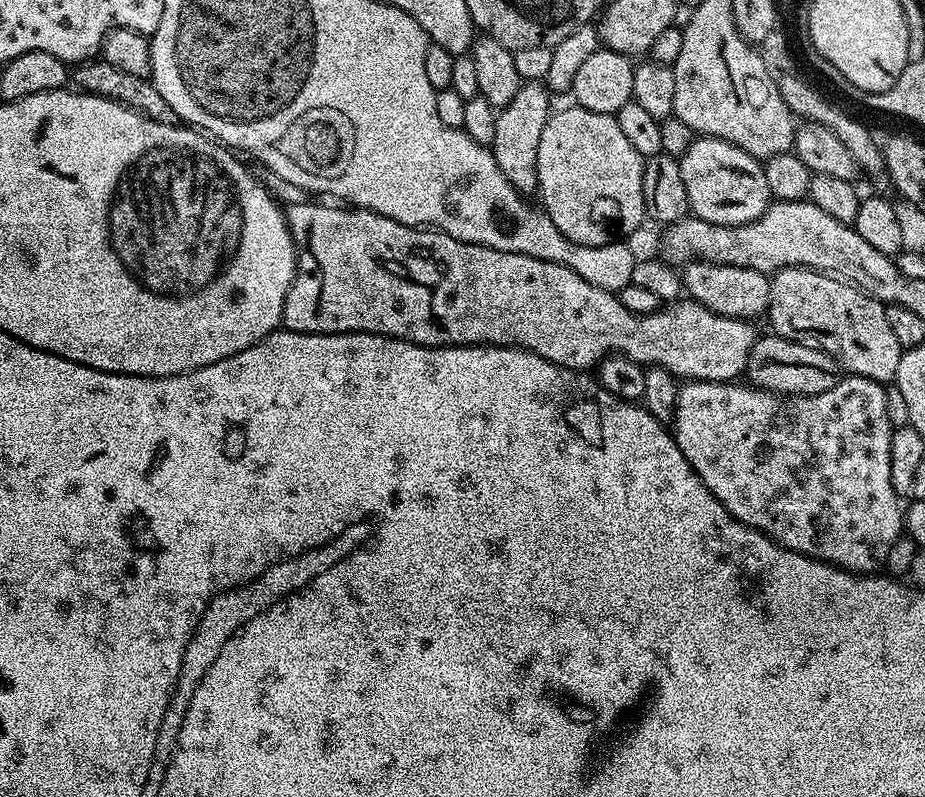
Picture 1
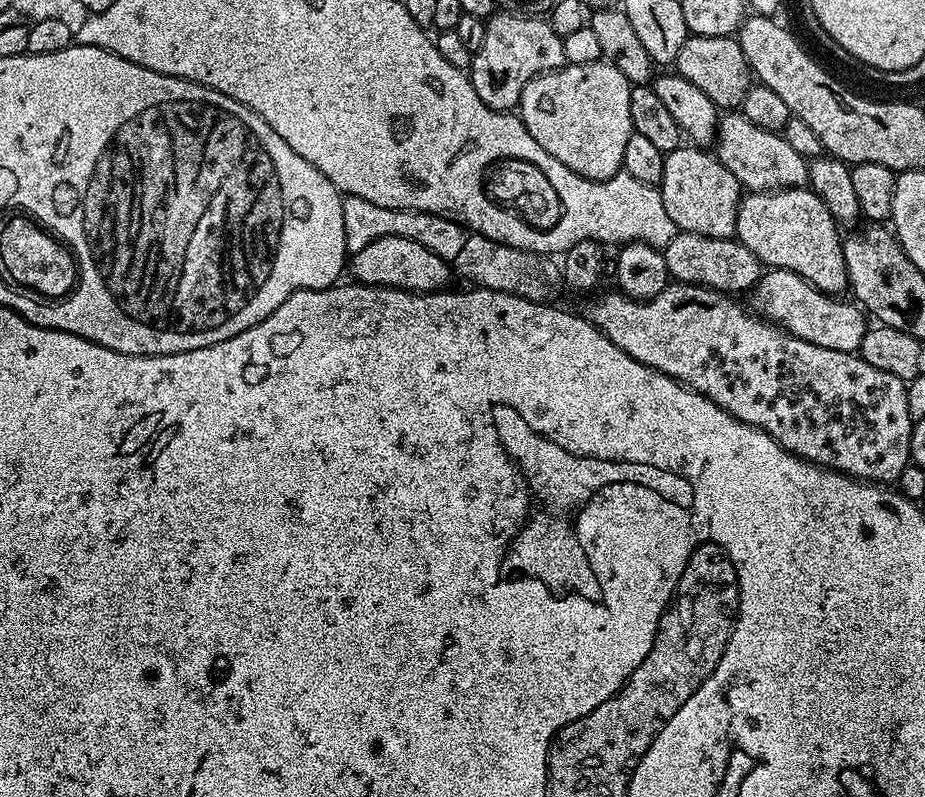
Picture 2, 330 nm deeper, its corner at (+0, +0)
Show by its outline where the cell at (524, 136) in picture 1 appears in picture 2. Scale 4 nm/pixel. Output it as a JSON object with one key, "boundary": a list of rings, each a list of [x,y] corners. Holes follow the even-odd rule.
{"boundary":[[[500,10],[487,17],[486,38],[482,41],[482,46],[472,53],[470,75],[474,90],[478,90],[478,98],[482,98],[482,102],[486,102],[488,108],[499,112],[512,112],[519,105],[522,90],[526,90],[526,82],[530,82],[544,72],[554,72],[558,68],[563,68],[567,63],[564,37],[554,31],[547,19],[536,14]]]}

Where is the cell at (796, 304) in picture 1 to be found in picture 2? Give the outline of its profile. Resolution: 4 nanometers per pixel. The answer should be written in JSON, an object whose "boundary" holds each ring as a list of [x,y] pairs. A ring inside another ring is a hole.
{"boundary":[[[807,186],[776,191],[749,191],[738,206],[735,239],[743,243],[747,250],[752,251],[760,263],[769,269],[790,270],[806,278],[806,282],[810,282],[815,288],[827,292],[830,296],[839,297],[849,291],[841,229],[830,214],[830,210],[826,210],[826,202],[822,202],[822,198],[818,198],[818,194],[814,194]]]}

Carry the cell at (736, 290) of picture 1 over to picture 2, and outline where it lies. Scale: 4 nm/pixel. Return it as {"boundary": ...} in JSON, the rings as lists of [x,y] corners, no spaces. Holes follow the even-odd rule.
{"boundary":[[[681,146],[667,153],[658,187],[662,206],[666,206],[677,230],[706,238],[735,237],[742,187],[716,154],[700,146]]]}

